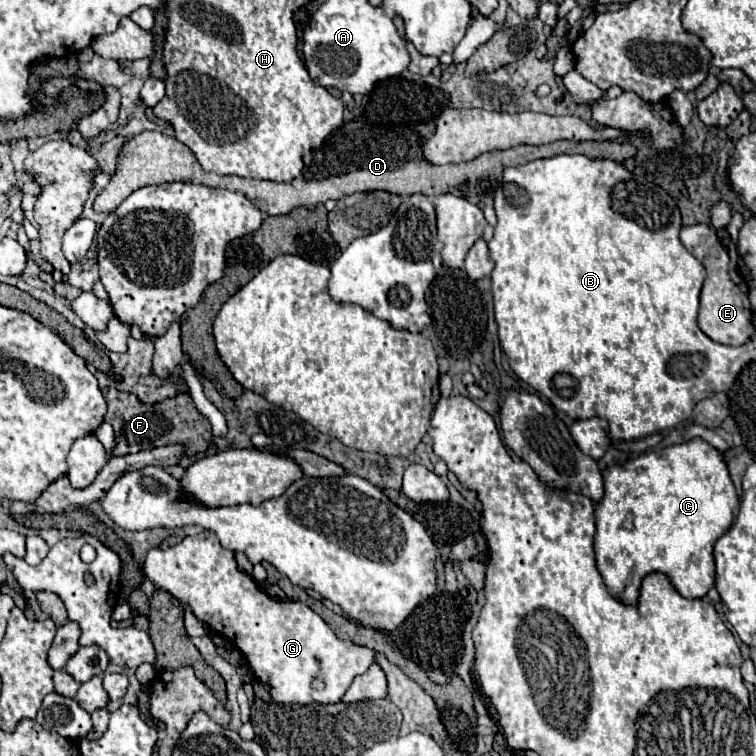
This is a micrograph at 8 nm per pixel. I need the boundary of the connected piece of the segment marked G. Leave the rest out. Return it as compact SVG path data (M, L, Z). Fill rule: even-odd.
M212 531L184 537L182 543L168 549L150 549L144 575L156 587L172 593L182 605L188 605L206 627L236 643L246 655L252 673L270 687L276 703L338 703L354 677L364 675L376 659L372 649L338 639L306 603L278 601L260 591L256 581L238 569L234 551L222 547ZM316 675L324 677L324 691L312 689L310 683Z

